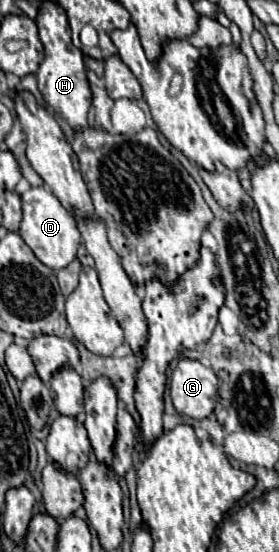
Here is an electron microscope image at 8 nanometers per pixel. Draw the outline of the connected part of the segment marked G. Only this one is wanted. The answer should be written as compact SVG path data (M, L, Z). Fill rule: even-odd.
M179 360L171 376L171 400L179 414L193 420L207 418L217 400L219 380L215 372L197 360Z

